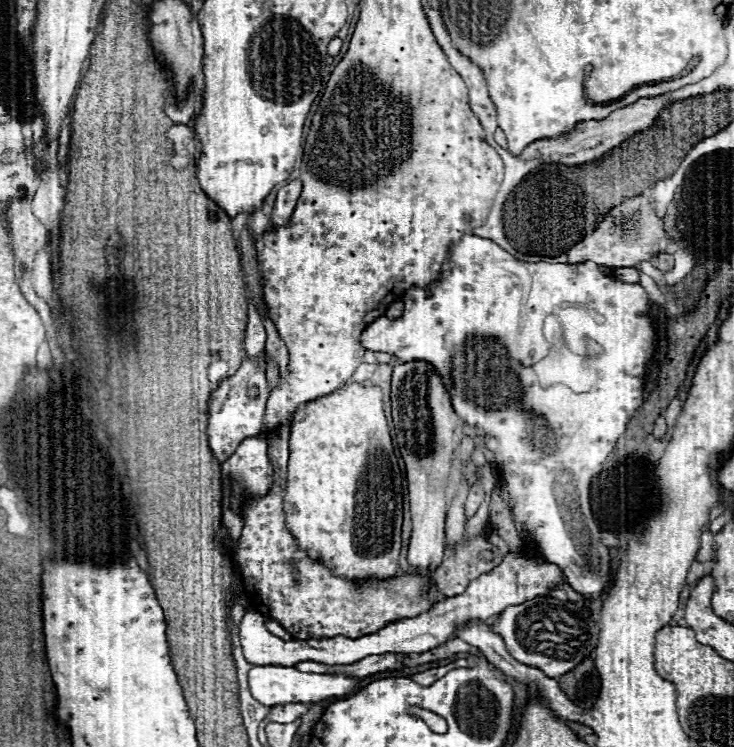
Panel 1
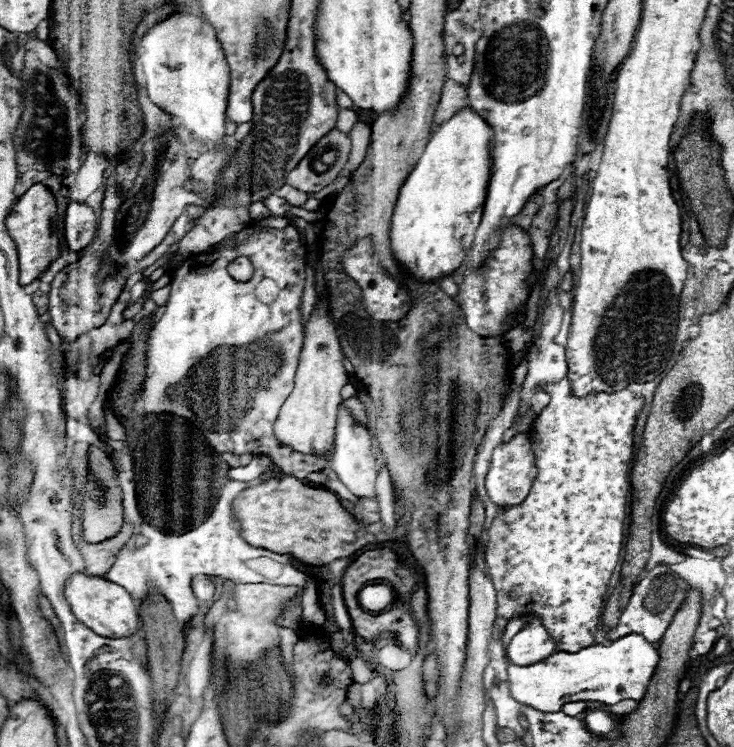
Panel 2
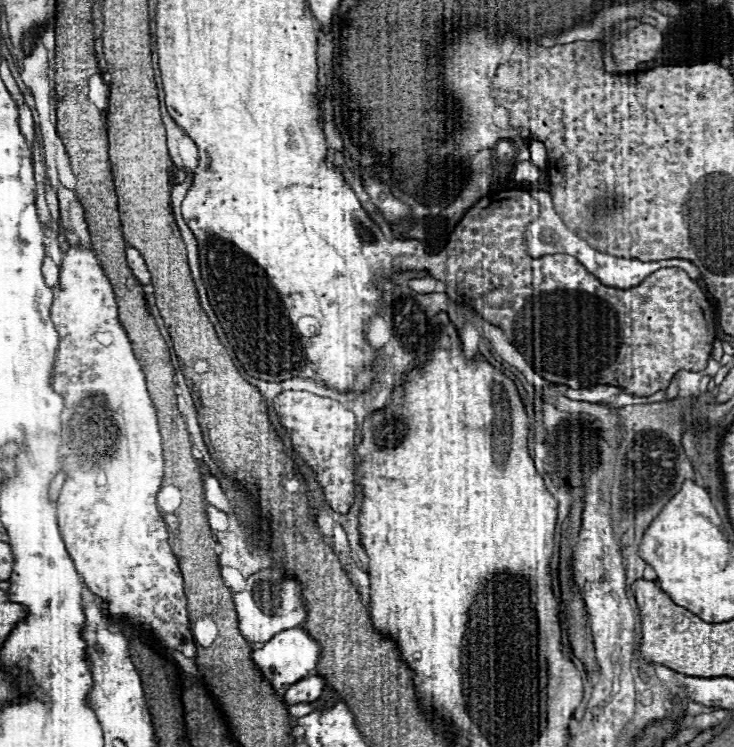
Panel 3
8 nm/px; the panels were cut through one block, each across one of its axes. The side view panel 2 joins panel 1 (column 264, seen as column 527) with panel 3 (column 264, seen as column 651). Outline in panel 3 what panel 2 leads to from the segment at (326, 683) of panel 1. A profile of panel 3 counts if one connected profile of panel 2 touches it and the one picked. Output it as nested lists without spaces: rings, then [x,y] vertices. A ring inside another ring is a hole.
[[[292,628],[292,630],[274,634],[268,642],[264,642],[260,648],[256,648],[252,652],[252,662],[260,670],[260,674],[270,682],[270,686],[274,690],[280,690],[284,686],[290,686],[290,684],[306,678],[316,668],[318,650],[320,648],[318,648],[316,640],[312,640],[308,636],[308,632],[304,632],[300,628]]]

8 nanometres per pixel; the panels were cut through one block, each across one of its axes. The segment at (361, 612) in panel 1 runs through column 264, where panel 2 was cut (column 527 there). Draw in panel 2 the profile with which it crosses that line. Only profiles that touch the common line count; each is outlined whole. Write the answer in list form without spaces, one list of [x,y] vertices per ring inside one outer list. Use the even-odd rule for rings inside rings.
[[[568,380],[548,384],[544,390],[550,394],[550,404],[538,414],[528,430],[538,474],[522,504],[508,510],[498,508],[496,518],[488,528],[486,564],[498,592],[498,614],[494,626],[504,630],[512,616],[522,616],[522,612],[538,614],[558,650],[574,652],[582,650],[582,646],[594,644],[594,634],[600,626],[604,610],[608,580],[620,558],[626,496],[630,490],[628,472],[634,460],[634,434],[638,414],[644,408],[644,398],[630,390],[578,398],[570,394],[572,390]]]

